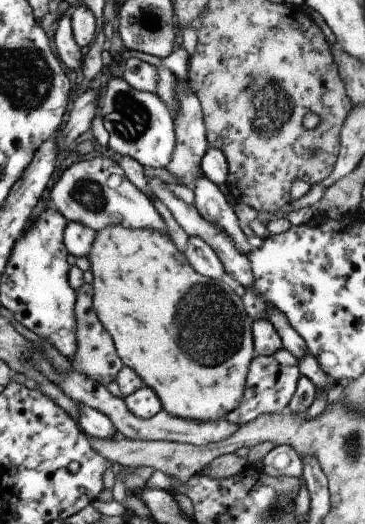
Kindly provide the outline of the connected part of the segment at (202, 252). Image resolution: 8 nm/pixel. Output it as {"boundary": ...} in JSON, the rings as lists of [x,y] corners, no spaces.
{"boundary":[[[188,237],[185,257],[197,273],[208,278],[225,278],[223,264],[212,247],[202,238]]]}

